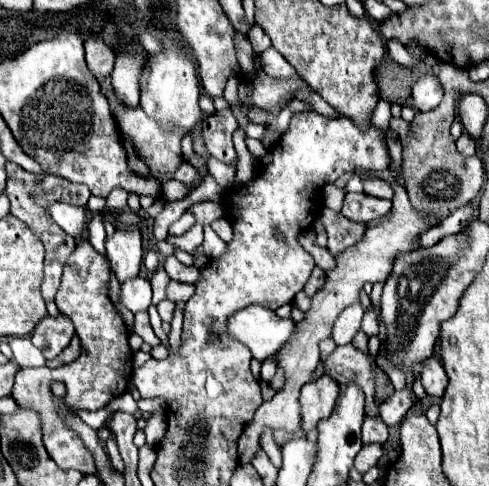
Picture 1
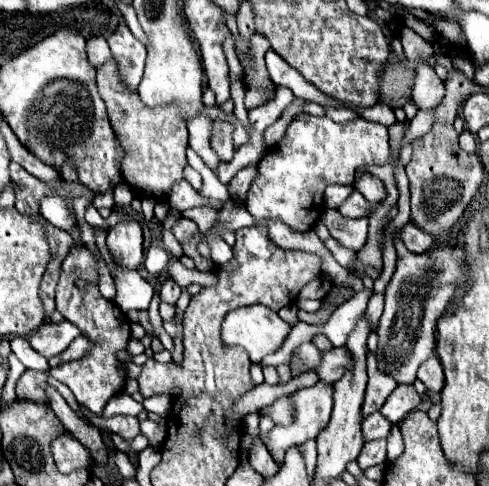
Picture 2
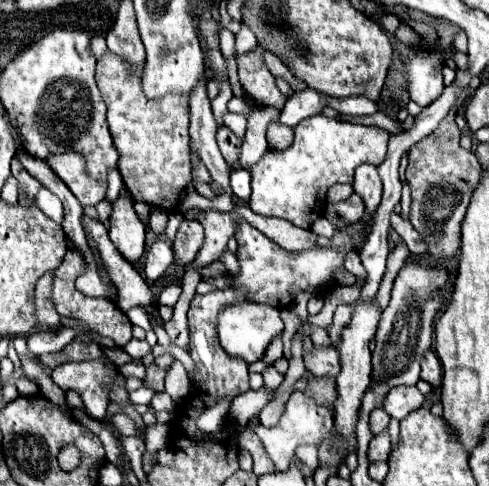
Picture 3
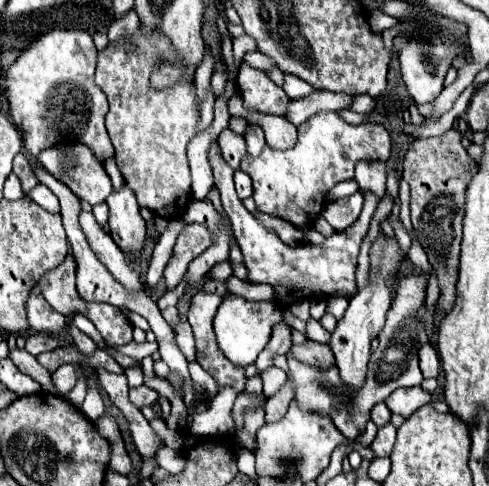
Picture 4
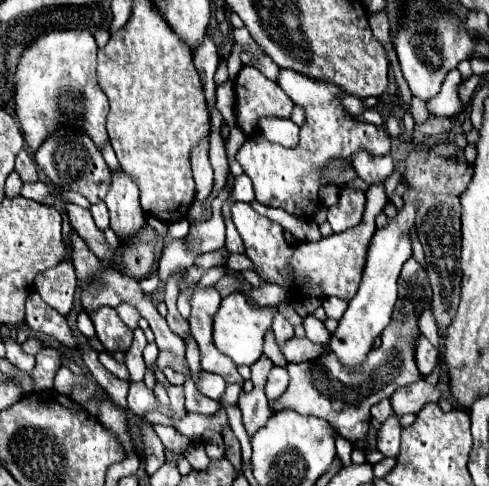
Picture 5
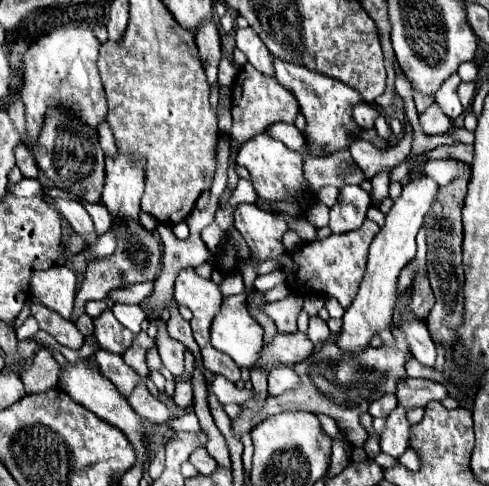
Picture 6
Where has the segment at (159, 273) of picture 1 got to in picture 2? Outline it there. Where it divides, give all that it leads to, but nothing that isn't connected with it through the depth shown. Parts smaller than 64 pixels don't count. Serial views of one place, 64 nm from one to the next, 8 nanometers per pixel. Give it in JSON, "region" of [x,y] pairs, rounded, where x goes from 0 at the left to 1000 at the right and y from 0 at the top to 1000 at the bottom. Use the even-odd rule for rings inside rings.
{"region":[[[319,605],[319,609],[311,613],[311,621],[307,621],[307,634],[303,634],[303,642],[307,642],[307,665],[319,689],[323,687],[323,679],[333,673],[333,658],[323,640],[327,621],[327,609]]]}

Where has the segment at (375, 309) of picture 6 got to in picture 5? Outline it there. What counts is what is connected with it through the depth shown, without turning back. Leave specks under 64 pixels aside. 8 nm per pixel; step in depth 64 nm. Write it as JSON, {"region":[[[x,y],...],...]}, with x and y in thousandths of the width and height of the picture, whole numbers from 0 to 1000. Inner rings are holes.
{"region":[[[838,387],[834,420],[826,420],[822,432],[814,432],[814,444],[806,453],[798,453],[793,469],[773,473],[765,481],[761,502],[753,510],[753,539],[748,539],[748,551],[744,551],[736,597],[716,617],[712,638],[695,654],[691,675],[675,695],[675,720],[687,728],[687,737],[695,741],[695,749],[708,761],[724,761],[744,745],[748,728],[761,716],[765,695],[773,695],[781,687],[781,679],[793,671],[793,663],[802,654],[802,638],[806,638],[810,617],[814,617],[818,551],[843,527],[838,465],[847,465],[847,449],[851,449],[851,420],[855,420],[851,399],[855,395],[847,387]]]}

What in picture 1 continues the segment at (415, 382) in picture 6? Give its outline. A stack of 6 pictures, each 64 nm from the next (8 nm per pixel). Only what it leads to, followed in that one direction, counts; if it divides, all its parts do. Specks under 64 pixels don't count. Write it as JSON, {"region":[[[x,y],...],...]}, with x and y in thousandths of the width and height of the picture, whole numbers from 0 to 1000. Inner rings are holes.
{"region":[[[814,802],[806,807],[802,819],[793,819],[789,827],[777,831],[777,860],[793,872],[793,877],[810,877],[822,868],[822,860],[830,856],[830,848],[843,840],[843,819],[838,807]]]}

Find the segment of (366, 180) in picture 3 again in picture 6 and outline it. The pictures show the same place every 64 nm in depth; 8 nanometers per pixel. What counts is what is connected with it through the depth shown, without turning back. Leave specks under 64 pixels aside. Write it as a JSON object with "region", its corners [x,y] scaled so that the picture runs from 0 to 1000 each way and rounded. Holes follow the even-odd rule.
{"region":[[[830,247],[826,282],[818,288],[818,296],[789,305],[789,309],[773,309],[748,288],[728,288],[716,305],[716,317],[720,317],[724,333],[732,337],[732,346],[744,354],[748,370],[761,370],[769,358],[777,358],[785,350],[802,350],[810,337],[818,337],[818,333],[826,333],[826,325],[834,325],[838,300],[843,300],[843,276],[845,265]]]}

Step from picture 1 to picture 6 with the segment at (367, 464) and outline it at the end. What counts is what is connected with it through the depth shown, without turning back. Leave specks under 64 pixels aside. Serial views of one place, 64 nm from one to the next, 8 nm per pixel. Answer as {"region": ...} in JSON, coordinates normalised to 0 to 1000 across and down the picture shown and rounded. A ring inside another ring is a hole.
{"region":[[[814,835],[789,864],[789,877],[777,897],[777,926],[798,934],[802,942],[818,942],[834,922],[834,889],[838,872],[830,864],[830,848]]]}

